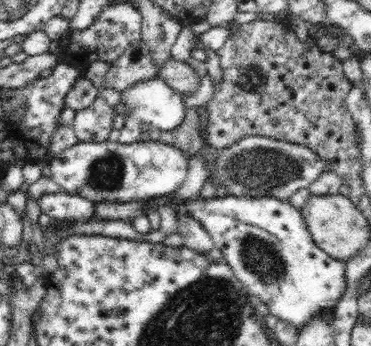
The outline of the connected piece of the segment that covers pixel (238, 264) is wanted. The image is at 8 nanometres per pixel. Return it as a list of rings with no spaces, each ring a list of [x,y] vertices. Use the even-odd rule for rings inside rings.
[[[228,194],[224,197],[212,197],[205,199],[201,195],[190,197],[190,199],[173,199],[175,195],[152,197],[152,199],[140,199],[140,201],[98,201],[94,202],[94,213],[84,221],[69,221],[69,219],[55,219],[55,223],[42,230],[44,236],[57,234],[68,237],[71,229],[78,222],[109,222],[126,221],[130,223],[140,215],[147,216],[149,211],[158,211],[161,207],[172,206],[178,216],[192,216],[202,224],[202,227],[210,234],[214,246],[224,255],[224,261],[232,268],[238,281],[246,287],[248,295],[256,295],[260,301],[269,308],[269,313],[287,321],[296,330],[304,327],[306,321],[310,321],[316,313],[326,313],[334,309],[338,299],[342,297],[346,289],[344,280],[344,267],[346,262],[330,257],[330,254],[319,249],[313,241],[312,234],[308,231],[305,219],[298,209],[290,202],[280,201],[272,197],[248,197],[234,196]]]

